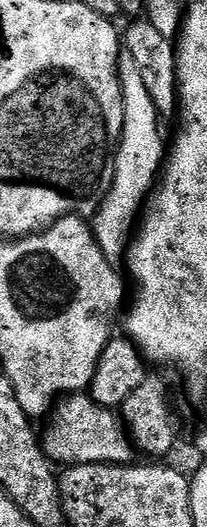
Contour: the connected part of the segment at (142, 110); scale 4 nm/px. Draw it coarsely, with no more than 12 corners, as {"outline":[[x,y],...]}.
{"outline":[[131,53],[117,72],[123,129],[91,219],[105,258],[126,254],[167,158]]}

